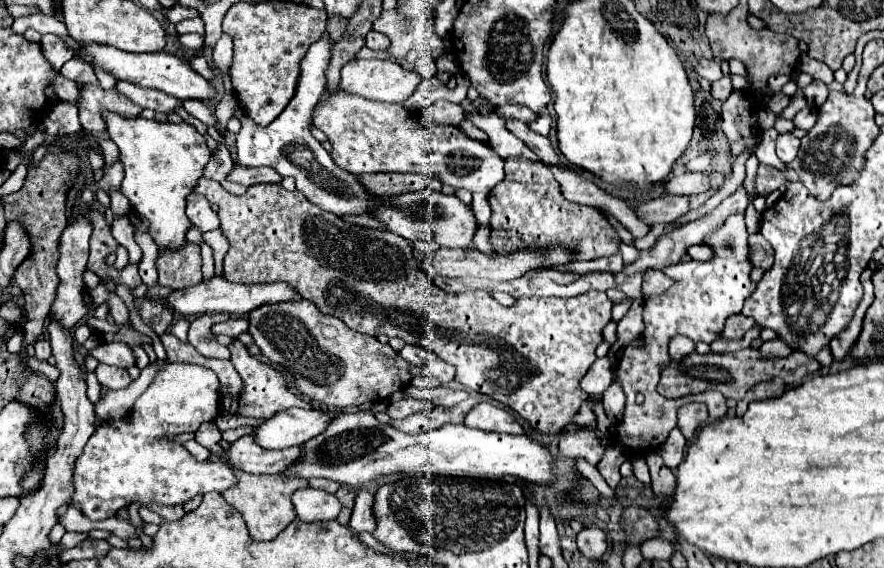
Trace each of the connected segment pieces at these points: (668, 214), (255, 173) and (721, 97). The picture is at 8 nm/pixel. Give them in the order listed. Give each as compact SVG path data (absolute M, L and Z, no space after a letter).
M666 195L636 207L636 215L650 227L658 223L674 223L688 211L690 211L690 197L686 195Z
M234 163L226 179L250 187L256 183L280 183L282 175L278 175L272 167L244 167L240 163Z
M722 77L712 83L712 97L718 101L726 101L732 91L734 91L734 87L730 83L730 77Z

